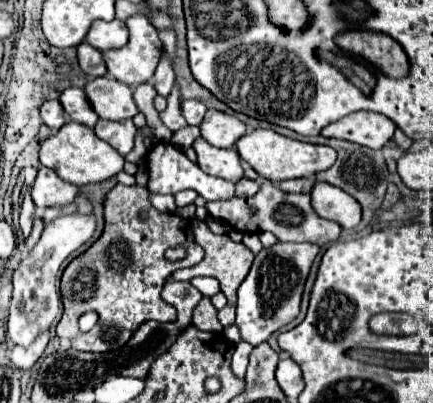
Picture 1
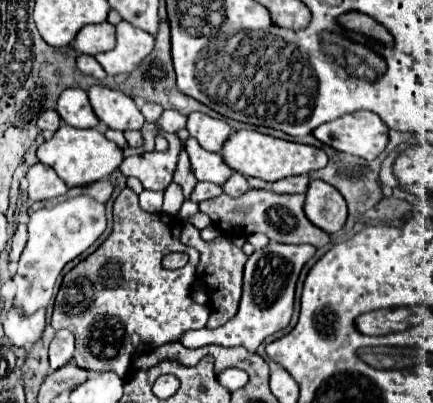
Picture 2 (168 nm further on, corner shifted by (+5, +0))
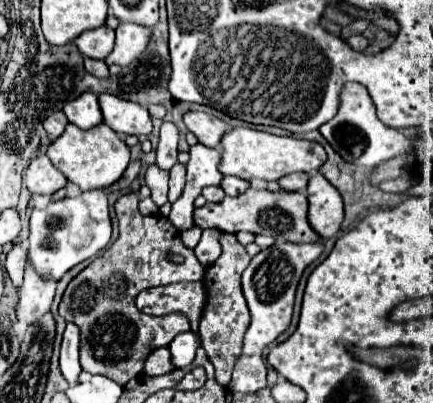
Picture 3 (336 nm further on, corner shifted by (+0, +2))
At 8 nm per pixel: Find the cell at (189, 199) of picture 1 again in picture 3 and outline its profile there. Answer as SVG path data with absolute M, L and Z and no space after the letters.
M177 164L171 168L171 180L169 180L169 202L175 202L185 188L185 166Z

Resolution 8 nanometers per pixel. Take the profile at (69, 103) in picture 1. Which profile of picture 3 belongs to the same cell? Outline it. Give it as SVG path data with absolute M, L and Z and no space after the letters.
M83 92L75 100L67 102L63 106L63 112L69 122L79 126L81 130L89 130L97 124L101 124L101 108L97 102L97 94L93 92Z

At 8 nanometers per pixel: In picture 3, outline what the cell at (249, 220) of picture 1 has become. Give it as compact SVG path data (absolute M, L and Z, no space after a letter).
M249 188L241 196L225 196L221 202L207 202L201 208L195 208L195 224L199 228L215 228L219 232L237 234L241 230L251 234L267 234L273 238L285 238L287 242L319 242L321 238L311 228L307 220L307 196L301 192L269 192Z

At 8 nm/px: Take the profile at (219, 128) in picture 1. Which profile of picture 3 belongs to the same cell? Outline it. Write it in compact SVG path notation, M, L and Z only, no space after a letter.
M187 112L183 116L189 132L197 136L197 140L209 148L217 148L223 134L229 130L229 124L207 114L207 112Z

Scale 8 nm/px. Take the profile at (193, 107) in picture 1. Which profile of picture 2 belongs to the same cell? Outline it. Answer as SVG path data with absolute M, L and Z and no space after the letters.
M164 110L162 116L160 116L154 124L156 124L156 128L162 130L162 132L172 132L172 134L176 134L178 130L186 128L186 120L188 120L188 118L186 118L184 114L180 114L180 112L176 112L176 110Z

